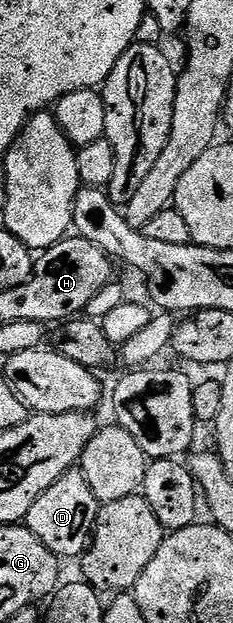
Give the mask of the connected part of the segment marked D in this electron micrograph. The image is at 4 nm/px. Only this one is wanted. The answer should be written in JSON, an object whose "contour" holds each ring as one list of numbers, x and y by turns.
{"contour":[[73,467,60,478,30,507,26,518,26,528,36,536,43,545,61,559,67,557,83,558,84,552,92,544,92,534,96,532,96,520,100,514,102,502,86,483,84,474]]}

